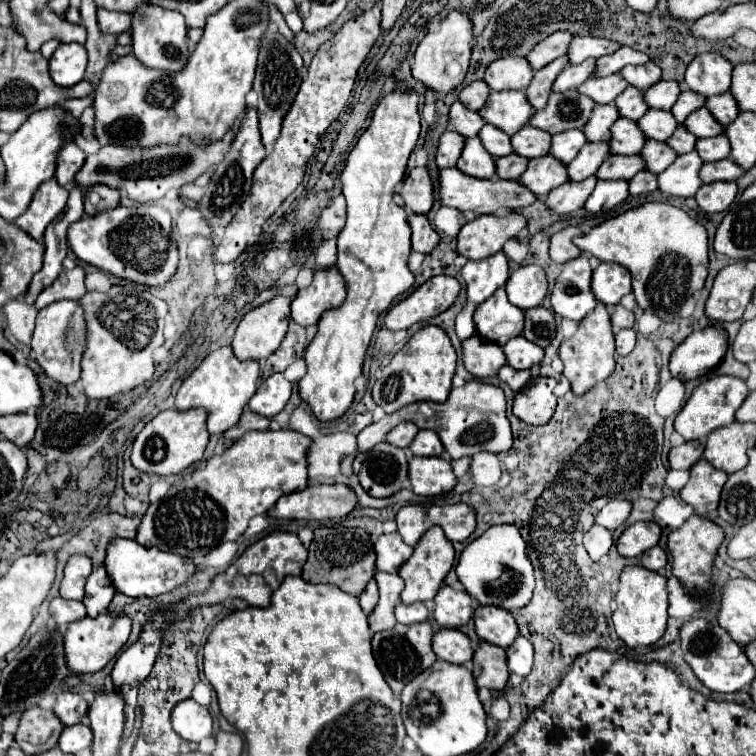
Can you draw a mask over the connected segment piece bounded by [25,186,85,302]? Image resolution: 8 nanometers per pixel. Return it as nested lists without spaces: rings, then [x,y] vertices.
[[[71,186],[69,188],[69,200],[65,210],[47,226],[45,236],[43,236],[43,244],[45,244],[45,260],[43,260],[43,268],[33,276],[33,282],[29,286],[29,292],[25,294],[27,302],[33,302],[37,298],[37,294],[47,288],[49,284],[53,284],[53,280],[59,276],[61,272],[61,262],[69,252],[69,244],[67,244],[67,228],[83,218],[83,196],[79,192],[79,188]]]

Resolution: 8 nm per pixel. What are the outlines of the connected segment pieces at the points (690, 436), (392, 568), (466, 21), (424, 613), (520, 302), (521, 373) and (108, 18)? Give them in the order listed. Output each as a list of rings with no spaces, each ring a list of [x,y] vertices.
[[[713,376],[713,378],[705,380],[705,382],[701,382],[693,390],[691,398],[687,400],[687,404],[681,408],[681,412],[675,418],[675,430],[685,440],[701,440],[709,432],[713,432],[715,428],[731,424],[735,420],[737,408],[745,402],[747,394],[749,394],[747,384],[741,378],[735,378],[735,376]]]
[[[399,532],[381,534],[375,542],[377,552],[377,570],[381,572],[397,572],[403,562],[413,554],[413,548],[407,546]]]
[[[451,10],[439,22],[439,28],[435,32],[427,32],[425,38],[419,42],[411,66],[415,80],[423,82],[427,88],[433,88],[439,94],[451,92],[467,74],[471,60],[471,42],[473,42],[471,16],[463,14],[461,10]]]
[[[423,602],[399,604],[395,608],[395,618],[397,618],[397,622],[403,622],[403,624],[417,624],[417,622],[425,622],[429,618],[429,610]]]
[[[519,266],[509,276],[505,290],[511,304],[519,306],[521,310],[529,310],[543,302],[549,290],[549,282],[541,266]]]
[[[503,364],[499,370],[499,378],[511,386],[513,392],[519,392],[531,378],[531,370],[515,370],[509,364]]]
[[[99,8],[97,20],[99,20],[101,32],[109,32],[109,34],[115,34],[115,36],[131,28],[131,14],[129,12],[115,12],[115,10]]]

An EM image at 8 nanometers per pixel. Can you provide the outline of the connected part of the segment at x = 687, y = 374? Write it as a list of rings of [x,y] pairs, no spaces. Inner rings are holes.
[[[721,324],[693,332],[671,354],[671,374],[683,382],[709,374],[727,352],[727,332]]]

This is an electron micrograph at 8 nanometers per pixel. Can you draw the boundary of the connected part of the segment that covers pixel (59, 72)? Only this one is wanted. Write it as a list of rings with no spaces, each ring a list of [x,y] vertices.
[[[59,44],[49,60],[49,76],[57,86],[71,88],[83,80],[87,52],[81,44]]]

